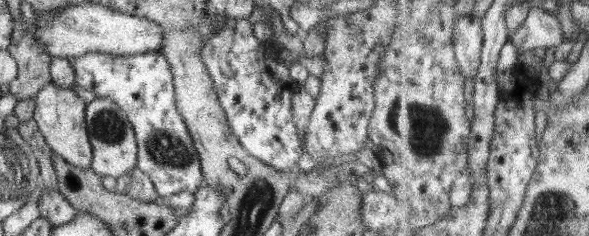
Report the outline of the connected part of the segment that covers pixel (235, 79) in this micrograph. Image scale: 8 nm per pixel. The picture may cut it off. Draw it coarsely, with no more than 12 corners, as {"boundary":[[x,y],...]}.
{"boundary":[[229,19],[201,62],[253,158],[289,174],[302,86],[247,19]]}

